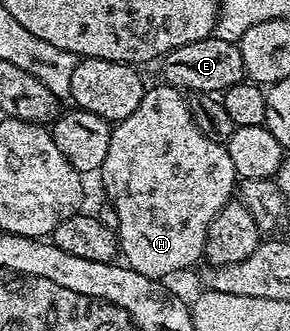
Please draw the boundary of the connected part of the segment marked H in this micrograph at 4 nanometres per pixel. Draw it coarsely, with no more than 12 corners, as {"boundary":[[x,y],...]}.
{"boundary":[[182,89],[112,125],[99,179],[128,267],[202,263],[239,180]]}

